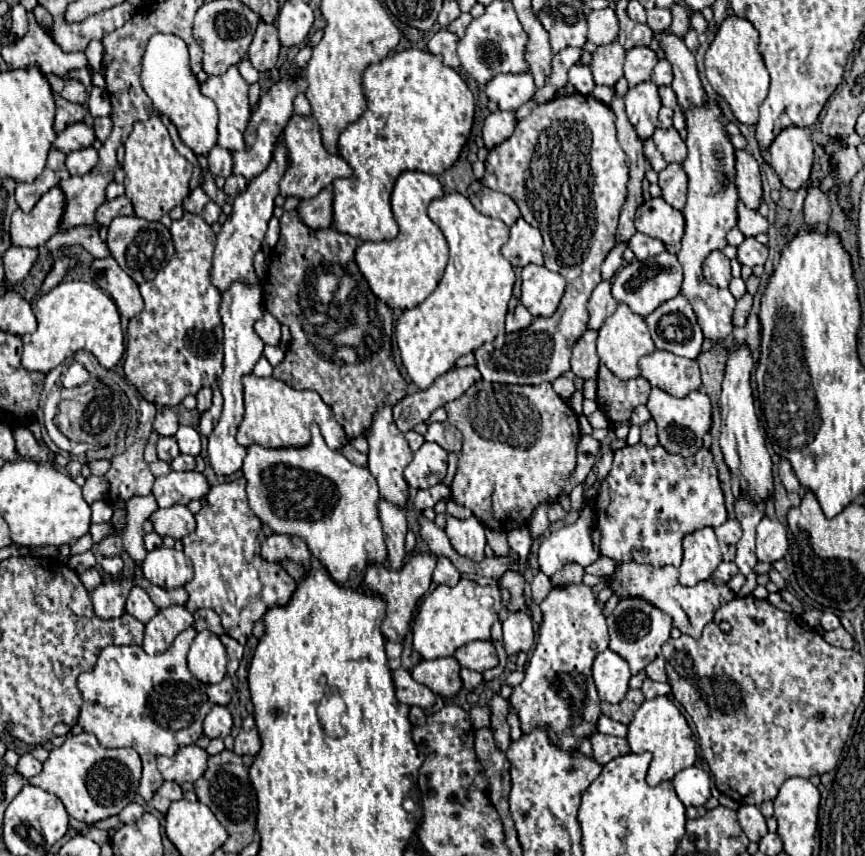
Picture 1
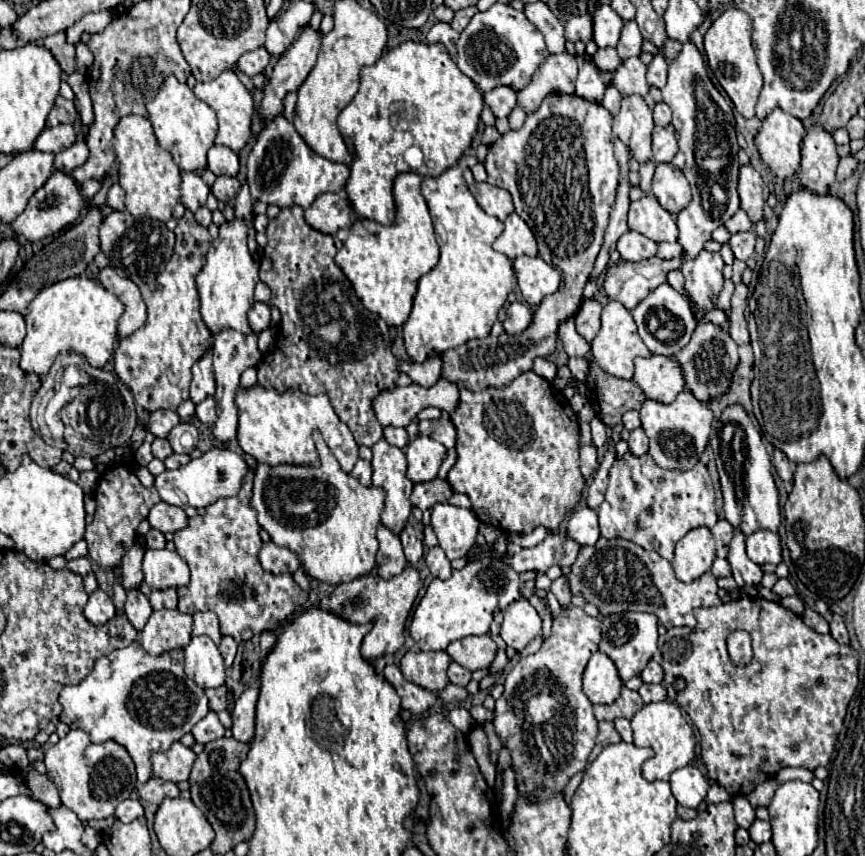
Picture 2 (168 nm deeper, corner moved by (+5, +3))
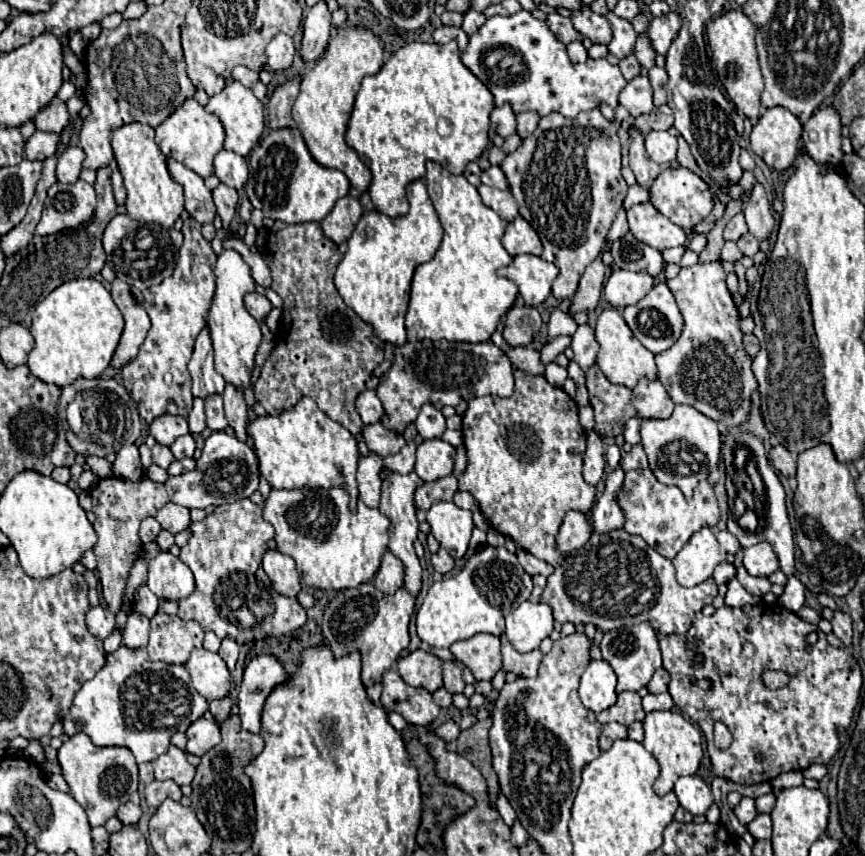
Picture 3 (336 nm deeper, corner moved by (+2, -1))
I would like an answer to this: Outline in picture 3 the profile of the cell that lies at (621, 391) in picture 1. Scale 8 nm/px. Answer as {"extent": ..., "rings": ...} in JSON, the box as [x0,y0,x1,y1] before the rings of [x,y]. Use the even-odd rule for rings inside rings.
{"extent":[586,364,638,438],"rings":[[[596,364],[586,372],[586,388],[596,414],[594,430],[602,438],[614,438],[622,434],[624,422],[638,414],[630,402],[632,390],[626,386],[612,384]]]}

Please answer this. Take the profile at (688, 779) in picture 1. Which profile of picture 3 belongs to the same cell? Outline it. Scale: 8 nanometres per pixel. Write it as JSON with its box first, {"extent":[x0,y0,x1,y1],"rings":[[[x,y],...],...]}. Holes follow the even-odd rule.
{"extent":[674,776,714,816],"rings":[[[682,776],[678,778],[674,792],[680,800],[680,806],[688,810],[692,816],[706,814],[706,810],[714,804],[712,792],[708,784],[700,776]]]}

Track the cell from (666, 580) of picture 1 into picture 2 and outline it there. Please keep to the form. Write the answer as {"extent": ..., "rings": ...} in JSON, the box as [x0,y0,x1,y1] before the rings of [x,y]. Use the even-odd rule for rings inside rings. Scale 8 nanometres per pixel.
{"extent":[565,538,721,628],"rings":[[[599,538],[593,546],[581,548],[575,564],[565,574],[571,584],[571,594],[581,594],[585,602],[599,608],[603,616],[619,612],[651,612],[659,618],[665,628],[673,626],[695,626],[693,608],[717,606],[721,600],[717,596],[717,578],[705,572],[701,578],[685,584],[675,578],[669,560],[661,558],[657,552],[647,552],[635,542],[615,538]]]}

